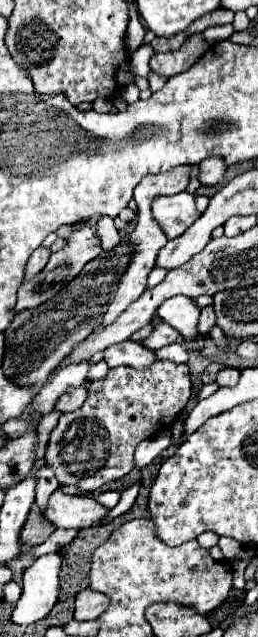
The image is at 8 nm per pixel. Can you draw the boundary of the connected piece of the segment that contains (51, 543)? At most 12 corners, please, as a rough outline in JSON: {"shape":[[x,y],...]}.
{"shape":[[57,528],[45,543],[27,549],[31,557],[59,551],[79,531]]}

